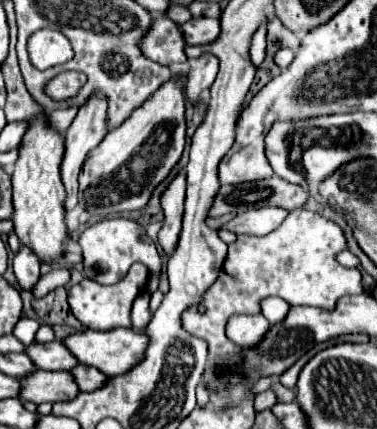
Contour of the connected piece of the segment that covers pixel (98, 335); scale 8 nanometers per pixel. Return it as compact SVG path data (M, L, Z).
M114 328L108 332L82 330L82 332L68 334L62 344L76 356L76 360L80 360L80 364L98 368L106 376L118 376L118 374L128 372L134 364L138 364L142 360L146 344L148 344L148 336L142 332L128 330L128 328Z

